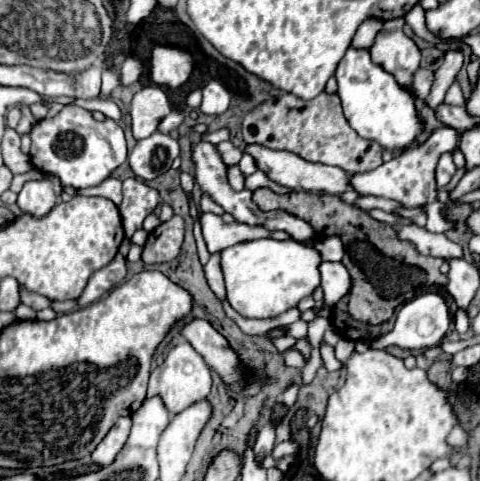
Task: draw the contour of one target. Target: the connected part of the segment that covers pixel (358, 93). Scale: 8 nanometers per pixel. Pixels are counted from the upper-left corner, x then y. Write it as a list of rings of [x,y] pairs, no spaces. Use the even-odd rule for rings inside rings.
[[[349,47],[337,65],[335,77],[339,83],[337,95],[341,97],[345,119],[361,137],[377,141],[383,149],[401,151],[409,147],[421,133],[423,123],[419,119],[419,113],[415,111],[413,97],[397,85],[393,75],[371,61],[369,49]]]

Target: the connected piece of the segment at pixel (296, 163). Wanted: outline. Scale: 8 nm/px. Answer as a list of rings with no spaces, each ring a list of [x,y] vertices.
[[[245,145],[243,151],[251,153],[259,165],[259,169],[275,183],[283,187],[299,187],[299,185],[325,185],[325,179],[341,179],[351,177],[349,171],[341,171],[341,167],[311,163],[301,159],[289,151],[273,151],[261,145]]]

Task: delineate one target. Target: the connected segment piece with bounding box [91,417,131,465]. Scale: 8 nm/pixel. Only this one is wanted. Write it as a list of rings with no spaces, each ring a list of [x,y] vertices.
[[[129,417],[117,419],[117,423],[109,429],[109,433],[103,437],[103,441],[93,449],[91,461],[97,463],[97,465],[109,465],[109,463],[113,463],[115,455],[121,451],[121,447],[127,441],[129,429],[131,429],[131,419]]]

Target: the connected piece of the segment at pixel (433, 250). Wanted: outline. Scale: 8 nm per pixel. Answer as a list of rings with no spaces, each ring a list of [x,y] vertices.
[[[405,225],[399,229],[399,237],[411,241],[419,253],[431,255],[431,257],[441,257],[441,259],[461,259],[463,257],[463,247],[449,241],[445,235],[429,233],[417,225]]]

